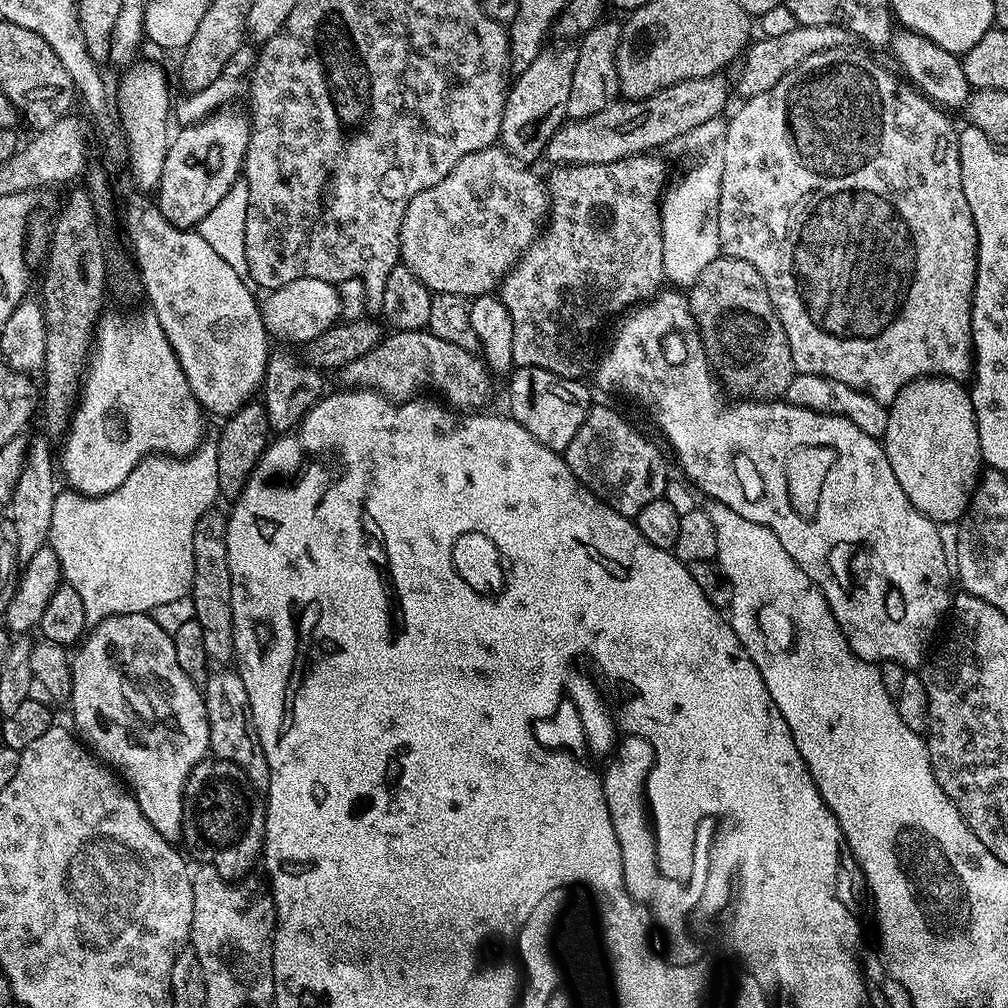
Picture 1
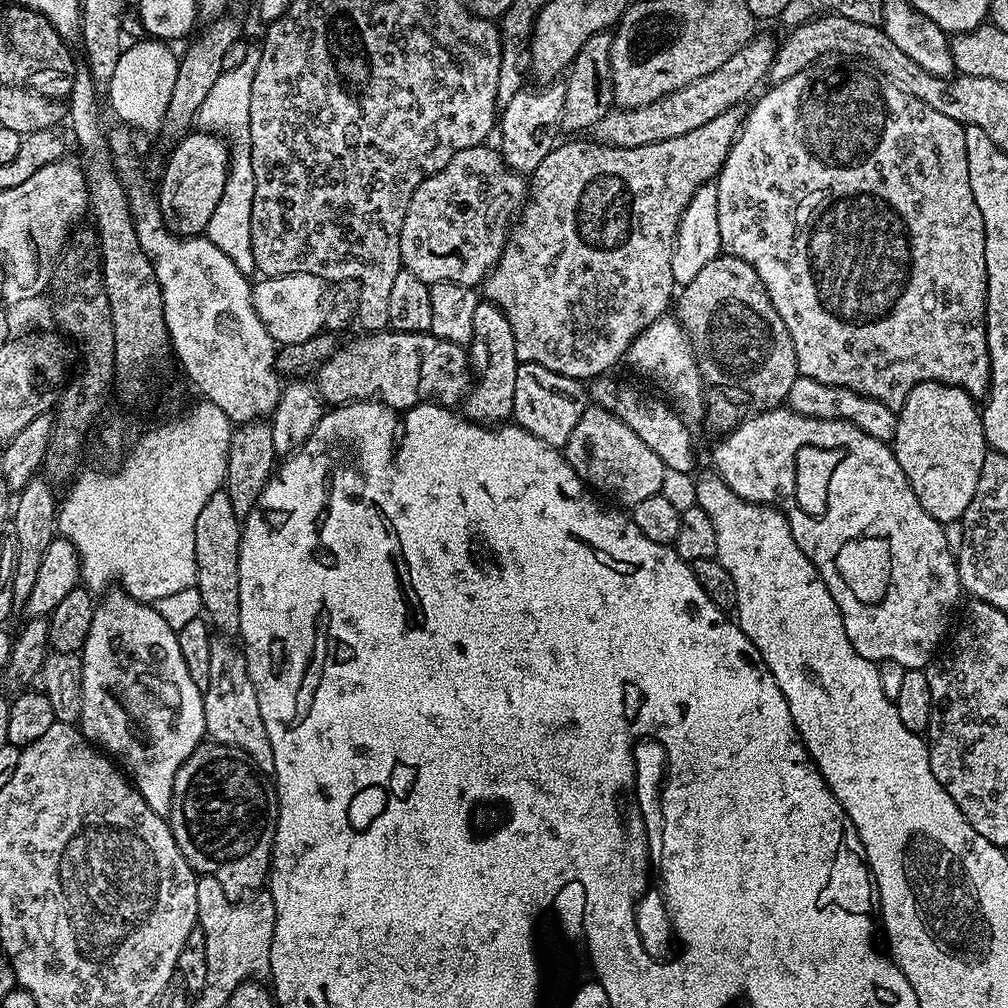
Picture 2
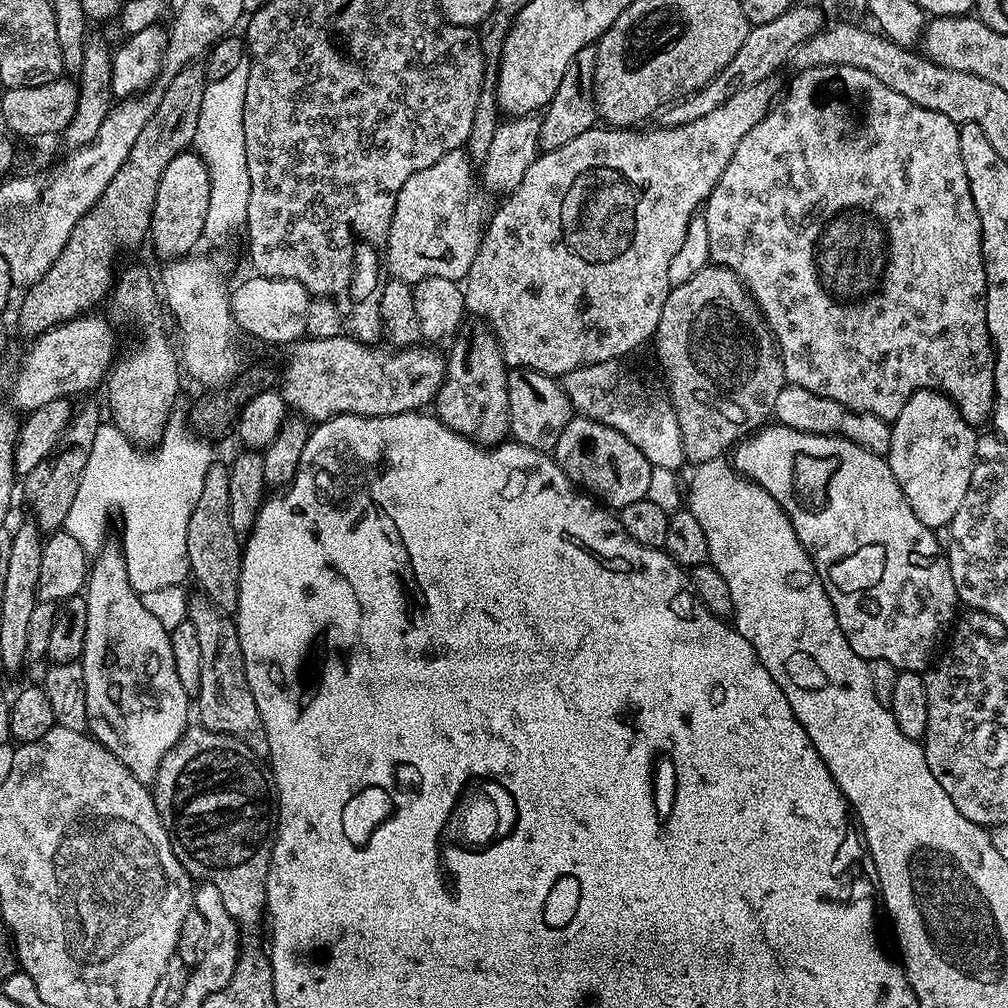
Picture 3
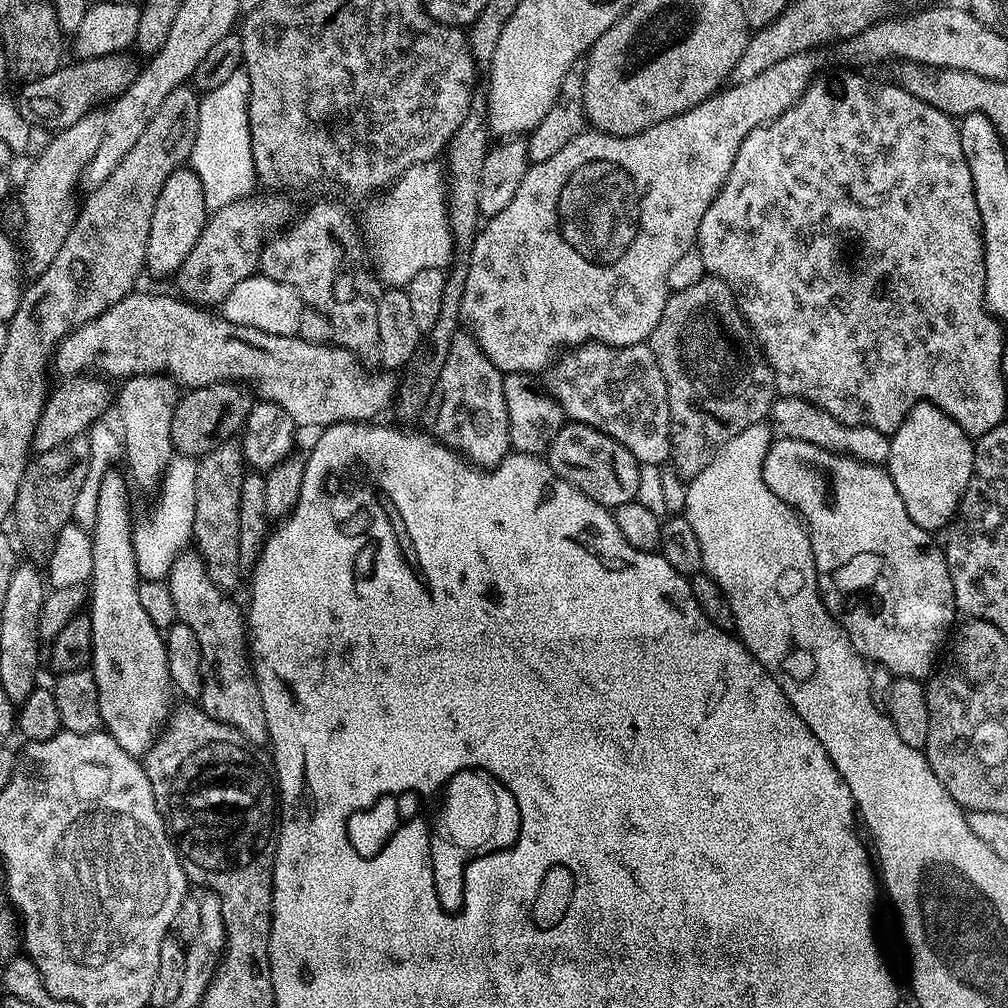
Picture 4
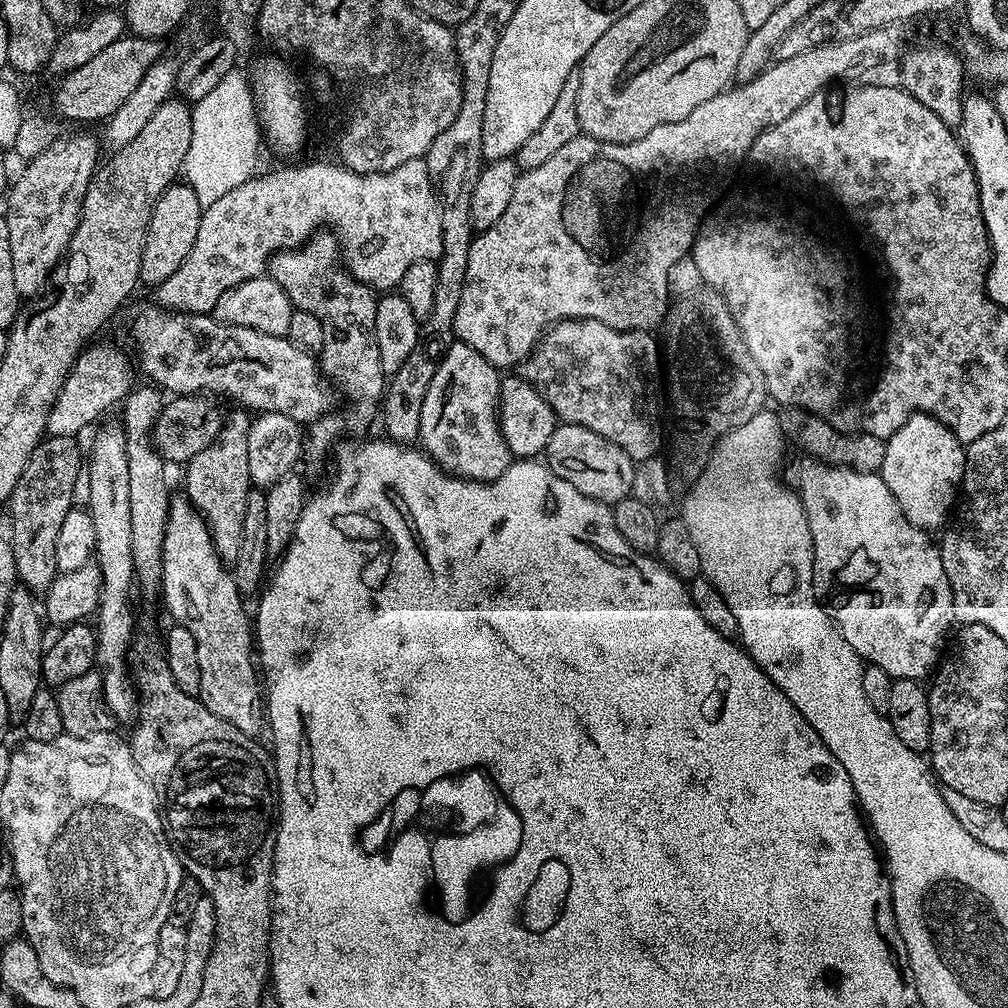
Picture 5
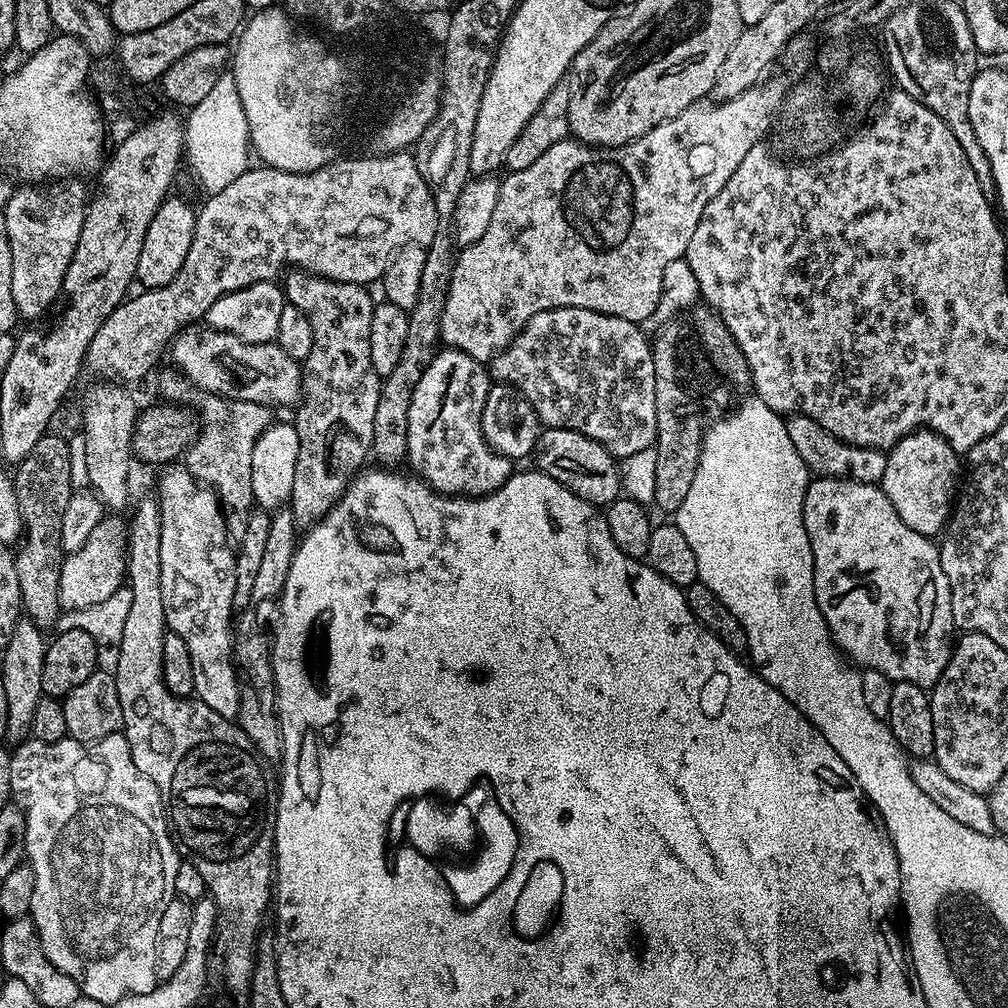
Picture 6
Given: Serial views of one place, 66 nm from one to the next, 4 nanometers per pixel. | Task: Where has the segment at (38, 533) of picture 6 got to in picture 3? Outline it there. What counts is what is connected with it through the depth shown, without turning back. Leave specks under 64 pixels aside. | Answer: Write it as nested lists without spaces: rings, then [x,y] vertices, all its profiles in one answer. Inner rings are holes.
[[[77,415],[64,429],[59,443],[52,452],[28,476],[23,477],[24,500],[33,512],[34,523],[41,533],[51,534],[63,529],[66,514],[70,512],[70,502],[74,502],[74,494],[78,492],[78,482],[82,478],[82,470],[86,466],[86,458],[90,454],[92,439],[97,430],[97,425],[92,424],[88,416]]]

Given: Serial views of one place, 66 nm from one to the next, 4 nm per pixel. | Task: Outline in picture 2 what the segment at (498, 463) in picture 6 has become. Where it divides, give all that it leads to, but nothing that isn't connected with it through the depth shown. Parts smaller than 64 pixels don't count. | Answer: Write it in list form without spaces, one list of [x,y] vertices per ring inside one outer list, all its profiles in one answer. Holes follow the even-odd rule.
[[[491,302],[477,303],[472,310],[472,343],[473,349],[480,348],[474,360],[474,376],[480,381],[473,383],[463,397],[463,415],[472,422],[485,426],[496,426],[507,421],[512,414],[514,396],[514,374],[518,357],[512,338],[512,331],[499,308]]]

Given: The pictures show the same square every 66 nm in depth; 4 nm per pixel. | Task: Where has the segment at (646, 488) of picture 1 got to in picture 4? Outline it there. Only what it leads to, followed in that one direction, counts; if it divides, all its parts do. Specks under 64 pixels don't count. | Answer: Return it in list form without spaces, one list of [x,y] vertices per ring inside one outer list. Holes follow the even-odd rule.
[[[565,423],[546,453],[550,467],[570,486],[606,509],[614,510],[636,499],[641,463],[622,442],[585,424]]]

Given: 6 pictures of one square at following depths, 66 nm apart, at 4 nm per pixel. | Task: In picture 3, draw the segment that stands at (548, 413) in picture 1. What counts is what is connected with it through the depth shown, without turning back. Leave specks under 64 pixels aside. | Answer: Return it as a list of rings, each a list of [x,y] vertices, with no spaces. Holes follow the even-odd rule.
[[[513,368],[508,374],[508,431],[517,444],[524,444],[535,452],[547,453],[555,449],[562,430],[566,430],[574,415],[563,387],[553,377],[543,376],[533,368]]]

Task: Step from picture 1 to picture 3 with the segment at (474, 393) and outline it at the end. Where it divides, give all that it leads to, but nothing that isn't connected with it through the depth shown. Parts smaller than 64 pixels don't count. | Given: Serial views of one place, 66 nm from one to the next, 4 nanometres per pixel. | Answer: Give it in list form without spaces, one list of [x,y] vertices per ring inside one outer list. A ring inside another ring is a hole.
[[[346,334],[321,340],[304,338],[291,345],[289,352],[292,353],[284,364],[282,383],[278,388],[285,405],[291,411],[293,408],[296,411],[293,413],[299,414],[309,422],[329,420],[331,416],[393,416],[403,412],[415,412],[431,405],[438,390],[444,385],[445,357],[439,356],[432,346],[413,346],[395,350],[388,346],[380,347],[359,344]]]

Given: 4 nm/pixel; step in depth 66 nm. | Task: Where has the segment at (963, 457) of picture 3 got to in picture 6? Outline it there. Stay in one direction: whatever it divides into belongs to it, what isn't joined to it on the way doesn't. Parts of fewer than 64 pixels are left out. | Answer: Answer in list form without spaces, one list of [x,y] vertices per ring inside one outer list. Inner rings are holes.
[[[917,430],[900,439],[888,452],[886,474],[882,474],[879,487],[883,488],[886,498],[890,498],[890,506],[898,510],[898,518],[902,518],[910,530],[936,538],[945,531],[954,511],[961,476],[962,460],[958,453],[936,432]]]

